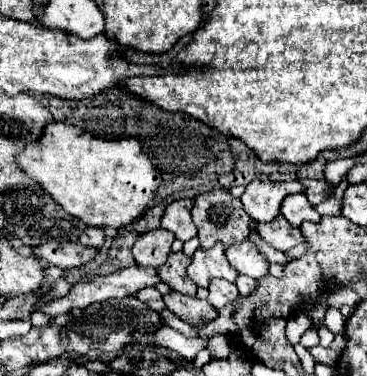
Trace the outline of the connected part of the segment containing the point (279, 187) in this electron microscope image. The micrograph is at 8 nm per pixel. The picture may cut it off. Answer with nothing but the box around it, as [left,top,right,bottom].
[241,180,305,222]

